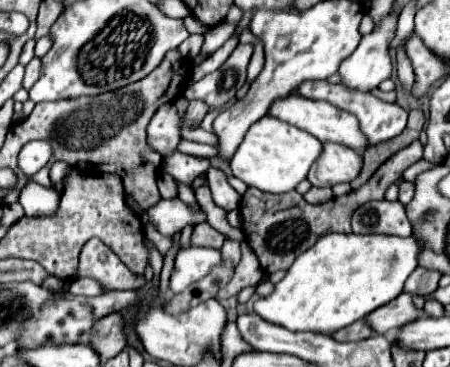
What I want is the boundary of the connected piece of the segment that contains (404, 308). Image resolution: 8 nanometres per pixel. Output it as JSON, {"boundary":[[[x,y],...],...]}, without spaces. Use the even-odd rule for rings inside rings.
{"boundary":[[[402,293],[398,295],[398,299],[394,299],[394,303],[386,303],[386,307],[378,307],[378,311],[370,313],[366,317],[368,325],[372,327],[374,333],[390,333],[396,331],[398,327],[422,317],[424,311],[418,311],[412,303],[412,295]]]}

